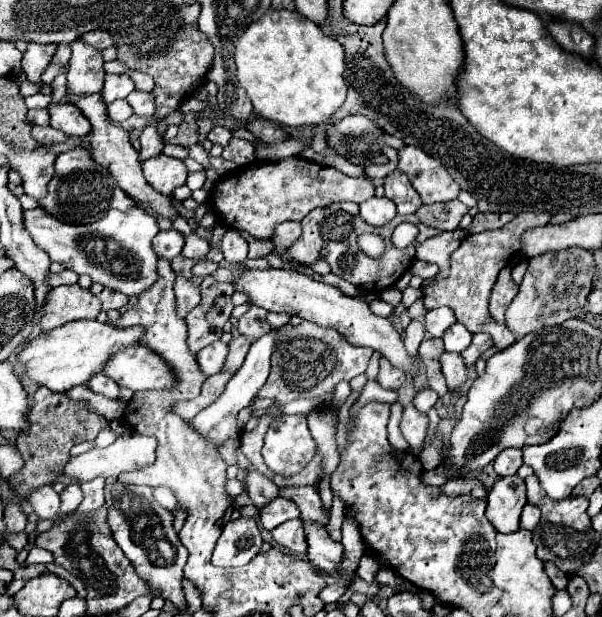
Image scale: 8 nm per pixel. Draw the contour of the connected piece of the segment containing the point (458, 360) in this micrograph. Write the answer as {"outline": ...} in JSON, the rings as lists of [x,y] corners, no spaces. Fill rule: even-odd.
{"outline":[[[445,352],[443,358],[441,358],[441,370],[443,370],[443,376],[447,380],[449,392],[459,392],[463,388],[465,380],[467,380],[465,364],[463,364],[461,354],[457,354],[457,352]]]}

